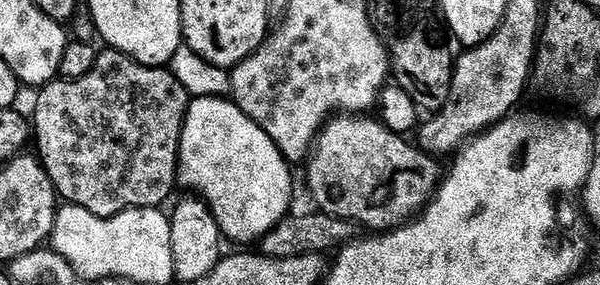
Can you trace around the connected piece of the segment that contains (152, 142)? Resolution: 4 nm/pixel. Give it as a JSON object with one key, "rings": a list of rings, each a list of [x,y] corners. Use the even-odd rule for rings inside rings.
{"rings":[[[106,48],[99,53],[92,72],[88,72],[88,76],[47,82],[37,91],[37,94],[38,99],[34,102],[34,118],[32,114],[32,134],[36,142],[38,138],[36,154],[46,169],[46,175],[52,180],[57,197],[63,203],[84,208],[96,215],[97,218],[111,218],[120,212],[135,210],[141,206],[158,208],[163,205],[161,202],[173,192],[174,182],[176,186],[180,178],[178,173],[178,142],[182,139],[182,125],[186,119],[186,110],[192,101],[191,96],[181,86],[181,82],[169,69],[161,66],[145,66],[136,59],[122,54],[119,50]]]}

